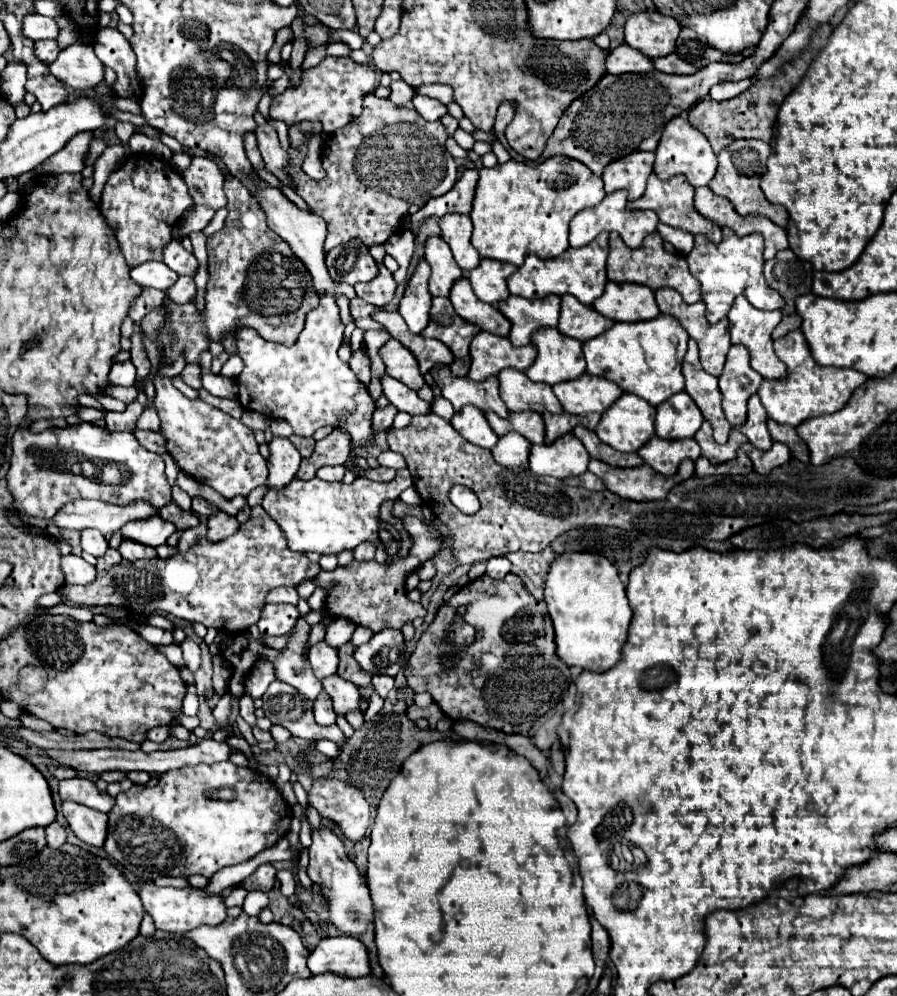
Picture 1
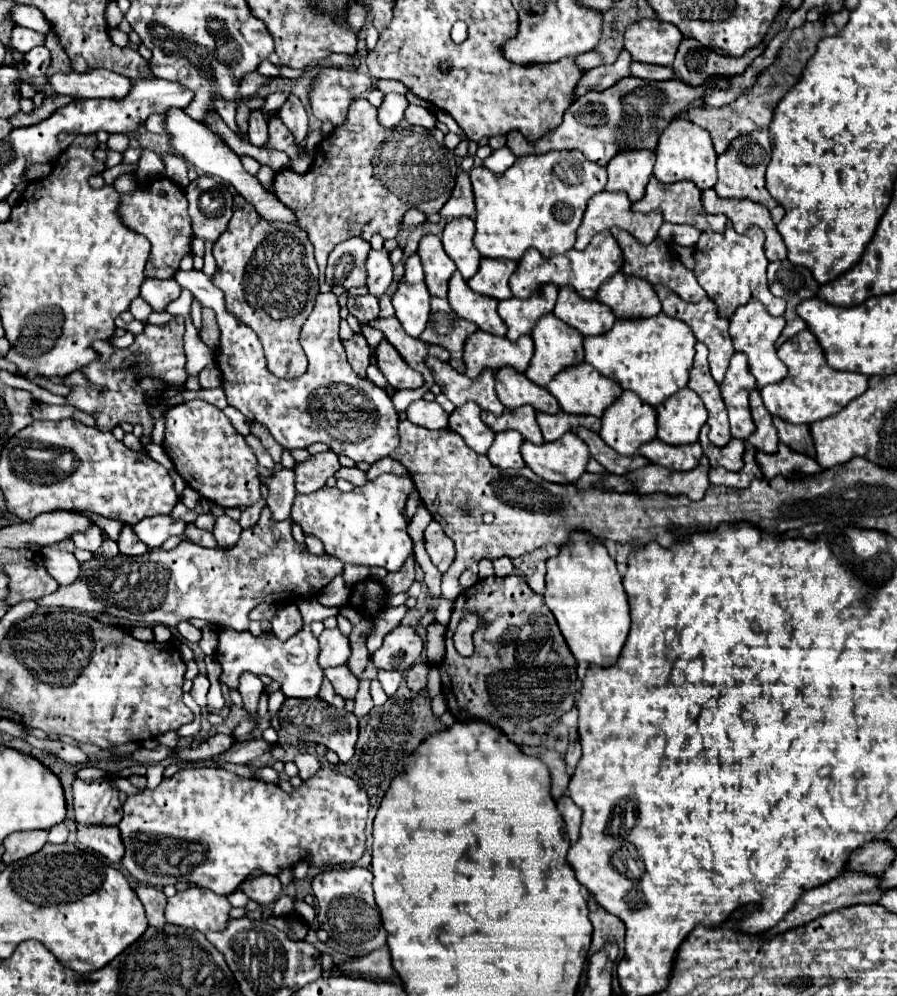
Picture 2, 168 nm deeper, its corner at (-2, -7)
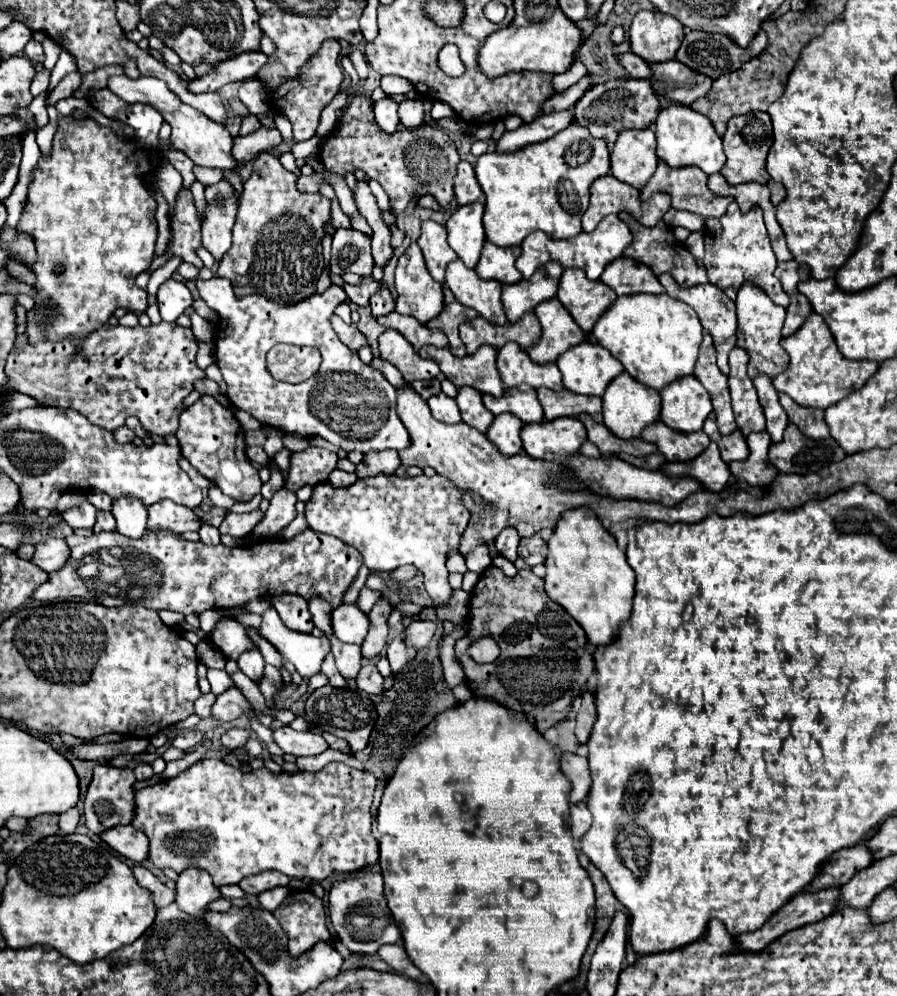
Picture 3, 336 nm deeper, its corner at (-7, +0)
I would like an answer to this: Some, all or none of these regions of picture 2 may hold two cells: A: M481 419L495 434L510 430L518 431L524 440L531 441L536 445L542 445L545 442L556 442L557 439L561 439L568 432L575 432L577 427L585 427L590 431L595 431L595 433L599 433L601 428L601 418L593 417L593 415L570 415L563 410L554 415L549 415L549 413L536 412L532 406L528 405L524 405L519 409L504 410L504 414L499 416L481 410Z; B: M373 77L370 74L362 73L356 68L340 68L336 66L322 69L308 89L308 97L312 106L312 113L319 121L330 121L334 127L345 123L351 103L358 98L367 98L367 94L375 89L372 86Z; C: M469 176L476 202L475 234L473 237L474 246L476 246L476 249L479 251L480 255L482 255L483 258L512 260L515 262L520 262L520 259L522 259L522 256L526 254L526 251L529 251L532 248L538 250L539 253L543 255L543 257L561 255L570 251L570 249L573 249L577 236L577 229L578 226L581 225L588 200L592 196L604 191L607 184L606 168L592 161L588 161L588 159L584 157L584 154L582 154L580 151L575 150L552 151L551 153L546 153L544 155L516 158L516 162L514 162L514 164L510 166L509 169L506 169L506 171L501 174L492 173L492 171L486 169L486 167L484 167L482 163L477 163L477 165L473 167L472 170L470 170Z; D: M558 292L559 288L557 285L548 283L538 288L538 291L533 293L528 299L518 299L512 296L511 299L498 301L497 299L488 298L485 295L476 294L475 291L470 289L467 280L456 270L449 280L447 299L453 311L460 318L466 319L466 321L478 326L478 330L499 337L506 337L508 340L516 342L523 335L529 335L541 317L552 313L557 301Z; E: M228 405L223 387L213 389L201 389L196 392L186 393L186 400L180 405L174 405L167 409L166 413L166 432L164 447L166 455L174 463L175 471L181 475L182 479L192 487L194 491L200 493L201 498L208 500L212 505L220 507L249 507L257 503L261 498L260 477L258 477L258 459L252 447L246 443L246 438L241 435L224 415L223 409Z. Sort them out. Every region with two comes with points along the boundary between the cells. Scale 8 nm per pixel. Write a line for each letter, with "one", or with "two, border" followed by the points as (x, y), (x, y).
A: two, border (537, 412), (535, 418), (545, 441)
B: one
C: one
D: two, border (499, 301), (496, 309), (499, 317), (507, 327), (505, 336)
E: two, border (186, 399), (201, 398), (221, 410)

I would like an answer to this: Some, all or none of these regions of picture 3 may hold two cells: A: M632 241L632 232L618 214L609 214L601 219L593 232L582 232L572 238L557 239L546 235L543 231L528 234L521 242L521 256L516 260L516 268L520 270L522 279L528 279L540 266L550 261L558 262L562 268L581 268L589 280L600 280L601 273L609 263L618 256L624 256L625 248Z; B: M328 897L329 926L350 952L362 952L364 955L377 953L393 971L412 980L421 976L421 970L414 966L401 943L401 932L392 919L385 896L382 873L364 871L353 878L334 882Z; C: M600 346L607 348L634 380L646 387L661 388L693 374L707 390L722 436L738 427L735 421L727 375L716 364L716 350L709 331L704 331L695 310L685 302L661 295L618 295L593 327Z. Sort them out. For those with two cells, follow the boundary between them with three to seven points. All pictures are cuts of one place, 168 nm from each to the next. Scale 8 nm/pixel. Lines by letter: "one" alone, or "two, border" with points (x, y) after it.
A: one
B: two, border (400, 942), (384, 944), (375, 952)
C: two, border (704, 331), (701, 334), (701, 343), (693, 373)

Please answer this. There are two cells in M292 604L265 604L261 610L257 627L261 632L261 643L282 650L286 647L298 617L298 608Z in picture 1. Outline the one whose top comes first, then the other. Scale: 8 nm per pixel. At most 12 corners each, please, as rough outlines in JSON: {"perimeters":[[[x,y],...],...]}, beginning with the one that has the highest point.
{"perimeters":[[[265,604],[261,635],[291,634],[300,617],[292,604]],[[291,634],[282,637],[261,635],[261,643],[282,650]]]}

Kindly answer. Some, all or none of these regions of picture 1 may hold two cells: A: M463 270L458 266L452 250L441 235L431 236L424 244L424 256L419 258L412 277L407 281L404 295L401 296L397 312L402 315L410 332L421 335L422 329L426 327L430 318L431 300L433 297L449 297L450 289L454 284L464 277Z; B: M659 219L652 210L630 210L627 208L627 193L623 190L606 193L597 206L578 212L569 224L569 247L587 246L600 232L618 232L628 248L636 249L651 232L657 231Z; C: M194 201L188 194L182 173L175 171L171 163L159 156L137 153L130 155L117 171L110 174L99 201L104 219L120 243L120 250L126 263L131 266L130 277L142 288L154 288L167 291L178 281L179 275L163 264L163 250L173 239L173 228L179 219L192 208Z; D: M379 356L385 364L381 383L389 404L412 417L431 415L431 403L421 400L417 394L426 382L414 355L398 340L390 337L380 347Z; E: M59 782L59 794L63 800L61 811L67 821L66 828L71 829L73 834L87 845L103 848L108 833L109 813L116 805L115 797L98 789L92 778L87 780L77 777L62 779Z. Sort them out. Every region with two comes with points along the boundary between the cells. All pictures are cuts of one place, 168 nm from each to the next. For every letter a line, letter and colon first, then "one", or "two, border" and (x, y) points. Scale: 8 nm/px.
A: two, border (423, 257), (430, 267), (428, 291), (433, 296)
B: one
C: two, border (162, 261), (146, 261), (131, 269)
D: two, border (384, 374), (390, 375), (416, 391)
E: two, border (63, 801), (69, 800), (80, 803), (83, 806), (102, 811), (108, 815)

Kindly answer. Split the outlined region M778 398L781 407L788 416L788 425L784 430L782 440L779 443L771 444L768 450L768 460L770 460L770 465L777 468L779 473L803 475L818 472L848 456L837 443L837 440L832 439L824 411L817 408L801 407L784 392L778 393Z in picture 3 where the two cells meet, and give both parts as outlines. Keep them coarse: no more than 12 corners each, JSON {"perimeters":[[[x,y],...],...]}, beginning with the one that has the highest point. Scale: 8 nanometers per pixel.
{"perimeters":[[[778,393],[788,423],[809,439],[830,436],[824,411]],[[788,423],[768,450],[782,474],[818,472],[847,453]]]}

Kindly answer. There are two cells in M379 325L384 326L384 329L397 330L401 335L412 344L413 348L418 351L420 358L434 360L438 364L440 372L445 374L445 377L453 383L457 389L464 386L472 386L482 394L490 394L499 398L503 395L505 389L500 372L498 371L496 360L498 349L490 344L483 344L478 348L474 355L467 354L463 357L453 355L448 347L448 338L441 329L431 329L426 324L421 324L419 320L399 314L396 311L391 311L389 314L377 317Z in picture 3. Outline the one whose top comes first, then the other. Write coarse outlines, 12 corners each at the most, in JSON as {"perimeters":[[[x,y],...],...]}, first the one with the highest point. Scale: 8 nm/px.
{"perimeters":[[[391,311],[377,317],[384,329],[397,330],[416,351],[448,347],[441,329]],[[483,344],[474,355],[422,346],[457,389],[472,386],[499,398],[505,389],[498,349]]]}

